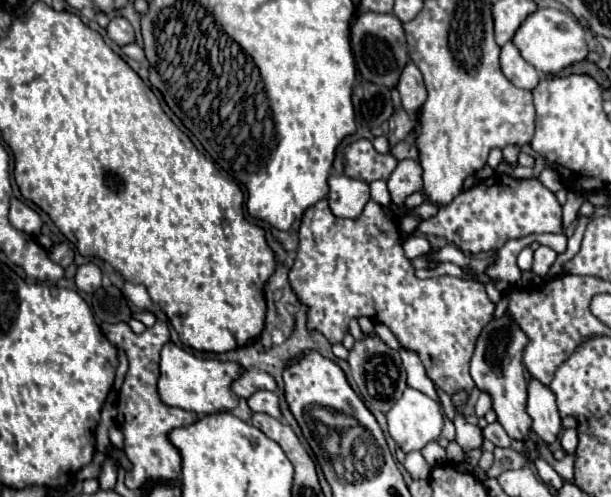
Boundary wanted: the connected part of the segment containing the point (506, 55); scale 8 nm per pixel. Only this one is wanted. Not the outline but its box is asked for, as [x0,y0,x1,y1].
[500,41,540,91]

